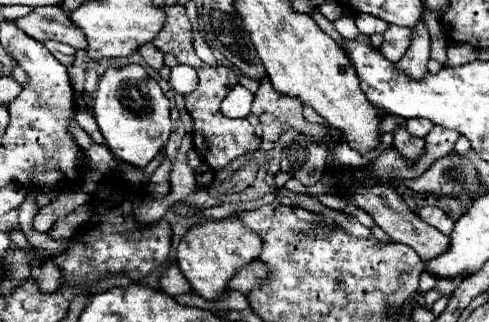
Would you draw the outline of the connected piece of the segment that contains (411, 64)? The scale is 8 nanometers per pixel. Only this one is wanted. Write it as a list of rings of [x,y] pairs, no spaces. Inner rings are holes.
[[[423,19],[413,29],[413,41],[407,51],[407,55],[397,63],[399,69],[407,69],[413,77],[423,77],[427,73],[427,61],[429,61],[429,51],[431,51],[431,39],[429,39],[429,29]]]

